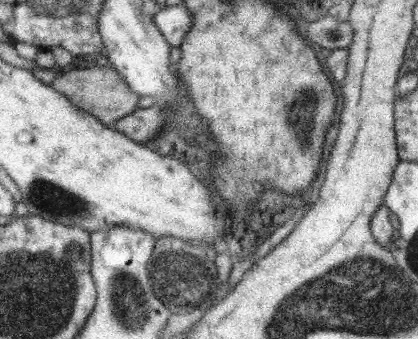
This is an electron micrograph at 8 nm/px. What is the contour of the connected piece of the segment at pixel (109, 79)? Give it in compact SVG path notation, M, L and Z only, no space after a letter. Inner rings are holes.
M100 62L99 65L84 69L70 69L67 72L58 72L57 76L49 83L51 88L69 99L71 104L95 116L106 127L112 127L115 121L123 118L135 110L140 96L129 89L123 77L108 65Z

